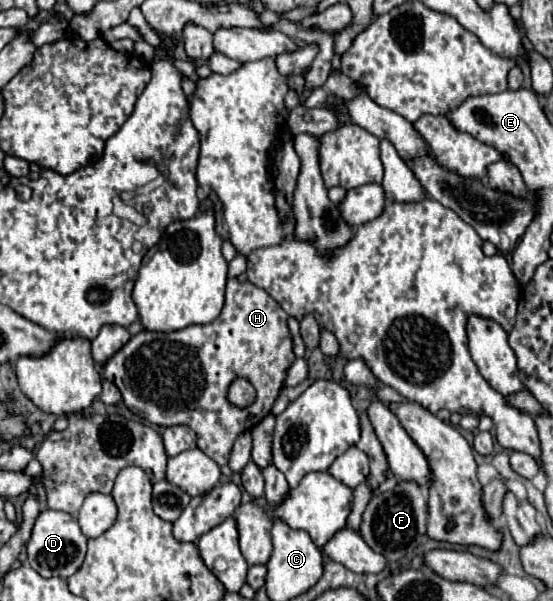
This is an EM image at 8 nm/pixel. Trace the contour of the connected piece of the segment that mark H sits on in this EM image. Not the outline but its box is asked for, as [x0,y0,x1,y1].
[102,278,296,466]

